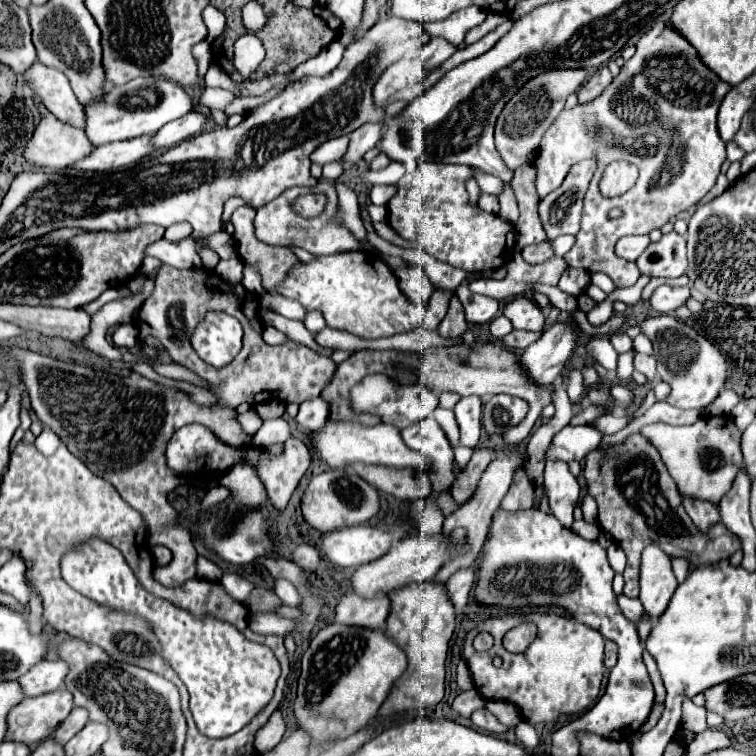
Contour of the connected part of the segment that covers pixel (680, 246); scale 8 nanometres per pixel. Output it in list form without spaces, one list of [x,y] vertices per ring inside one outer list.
[[[675,230],[663,234],[659,242],[651,242],[645,252],[637,258],[637,268],[647,276],[669,276],[677,278],[685,274],[687,256],[685,256],[685,238]]]

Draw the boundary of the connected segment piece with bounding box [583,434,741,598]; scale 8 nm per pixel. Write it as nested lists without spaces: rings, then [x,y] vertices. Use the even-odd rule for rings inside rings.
[[[633,434],[629,436],[621,446],[615,446],[609,452],[593,450],[585,458],[585,470],[583,476],[589,486],[589,494],[597,500],[599,506],[599,526],[603,530],[609,530],[613,540],[619,542],[619,546],[627,554],[627,568],[623,572],[625,576],[625,588],[623,594],[629,598],[639,596],[639,562],[641,552],[645,546],[655,544],[665,554],[671,556],[687,556],[693,566],[705,566],[719,562],[721,558],[729,558],[735,550],[741,550],[739,536],[733,532],[727,532],[723,524],[711,526],[705,534],[693,524],[693,520],[687,516],[683,506],[679,504],[679,490],[675,480],[669,476],[665,464],[659,458],[659,452],[641,436]],[[595,458],[599,458],[601,466],[595,468]],[[717,538],[723,538],[725,544],[731,540],[731,546],[721,546],[717,552]]]

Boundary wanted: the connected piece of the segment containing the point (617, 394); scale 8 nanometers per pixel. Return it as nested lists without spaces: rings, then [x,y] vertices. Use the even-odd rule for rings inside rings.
[[[621,384],[611,388],[611,395],[615,399],[619,399],[619,403],[621,404],[630,404],[634,399],[634,393],[627,386]]]

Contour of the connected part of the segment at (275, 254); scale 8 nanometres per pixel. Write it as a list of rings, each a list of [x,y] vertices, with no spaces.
[[[237,208],[229,218],[235,228],[233,239],[237,240],[238,254],[240,257],[245,254],[245,260],[259,266],[263,280],[283,280],[297,258],[289,248],[271,246],[257,240],[253,234],[253,218],[255,208]]]

